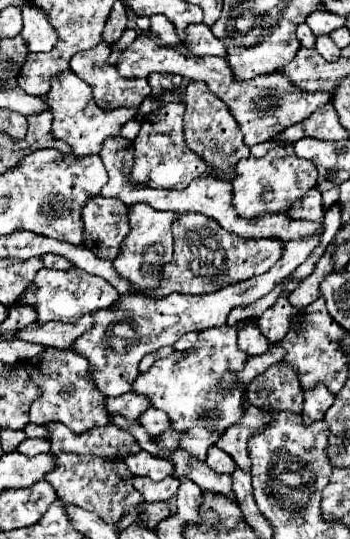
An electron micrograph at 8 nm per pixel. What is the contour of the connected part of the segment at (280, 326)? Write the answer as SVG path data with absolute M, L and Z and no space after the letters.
M297 281L287 283L285 293L275 301L275 305L273 305L269 311L265 311L261 317L257 317L257 325L259 325L261 333L263 333L271 343L281 341L281 339L287 335L287 331L289 331L289 323L291 323L291 319L293 319L293 311L291 311L289 301L285 299L285 295L287 295L293 287L297 287Z

